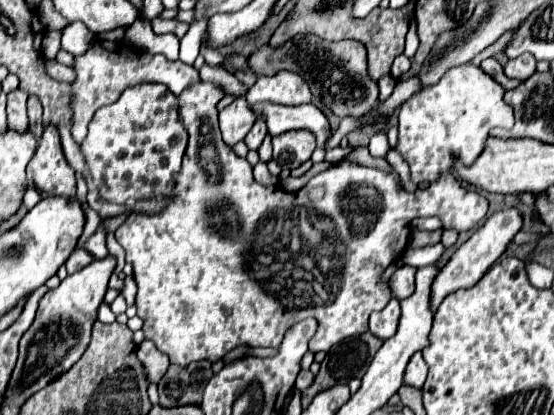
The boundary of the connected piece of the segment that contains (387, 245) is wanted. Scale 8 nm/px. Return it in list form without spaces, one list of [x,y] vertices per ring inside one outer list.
[[[198,82],[194,86],[188,86],[180,96],[178,96],[178,106],[182,110],[182,106],[188,106],[190,110],[194,108],[194,118],[184,118],[184,126],[188,132],[188,146],[186,146],[186,154],[182,160],[182,168],[180,174],[176,178],[176,186],[168,192],[168,196],[172,198],[172,202],[156,216],[148,216],[142,212],[130,212],[130,216],[126,218],[126,222],[116,230],[116,240],[118,244],[124,248],[125,260],[132,264],[134,268],[134,280],[138,284],[138,296],[136,296],[136,306],[138,306],[138,316],[144,320],[144,338],[152,340],[156,344],[158,350],[162,350],[164,354],[168,354],[170,364],[178,364],[178,366],[188,366],[190,362],[198,362],[198,360],[208,360],[208,362],[216,362],[220,360],[224,354],[232,352],[238,346],[250,346],[250,348],[278,348],[282,342],[282,334],[294,324],[300,322],[302,318],[316,318],[318,320],[318,330],[314,334],[314,338],[310,340],[310,350],[312,352],[328,352],[334,344],[338,344],[340,340],[348,338],[348,336],[358,336],[364,334],[368,330],[368,316],[374,310],[382,310],[392,294],[390,294],[390,286],[382,280],[382,272],[404,252],[408,238],[410,238],[410,224],[414,218],[428,218],[428,216],[438,216],[442,220],[442,224],[446,228],[454,228],[458,232],[470,230],[474,226],[478,226],[488,212],[488,200],[482,194],[476,192],[468,192],[460,186],[460,182],[454,178],[454,174],[440,174],[434,182],[430,182],[428,188],[424,190],[416,190],[416,192],[406,192],[400,186],[400,176],[396,172],[382,172],[376,168],[366,168],[362,164],[344,160],[336,166],[330,166],[328,170],[316,174],[308,186],[304,186],[296,196],[286,194],[280,186],[262,186],[256,184],[254,176],[252,176],[252,166],[244,160],[238,158],[230,146],[226,146],[220,138],[220,128],[218,128],[218,102],[224,98],[224,88],[212,82]]]

